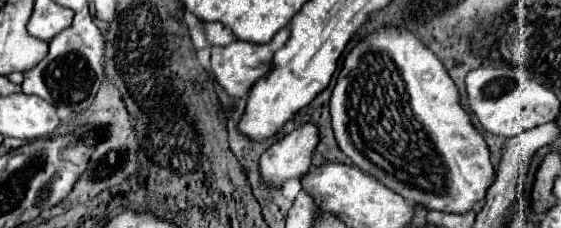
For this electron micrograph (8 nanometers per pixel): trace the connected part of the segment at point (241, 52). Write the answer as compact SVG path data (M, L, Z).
M283 29L275 35L275 39L271 39L271 43L265 43L263 47L255 47L251 43L239 43L233 41L225 47L213 47L211 49L211 73L213 73L213 81L229 95L229 97L245 97L249 87L263 77L263 73L267 73L271 69L271 57L277 49L281 49L285 45L285 41L289 39L289 31Z

